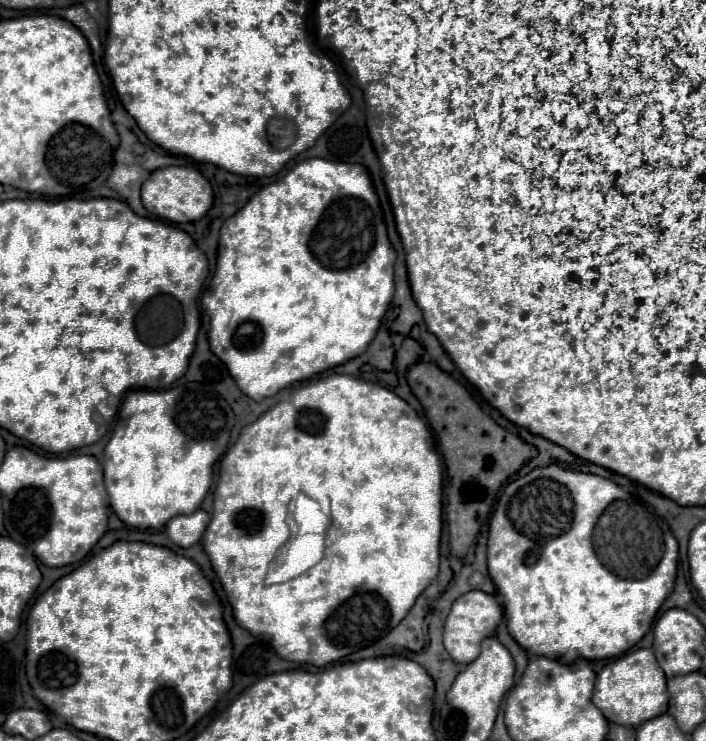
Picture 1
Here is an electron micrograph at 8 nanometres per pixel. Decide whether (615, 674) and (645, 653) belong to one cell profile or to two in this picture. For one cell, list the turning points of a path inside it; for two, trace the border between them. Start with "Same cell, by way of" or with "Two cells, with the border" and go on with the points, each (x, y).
Same cell, by way of (639, 668)

